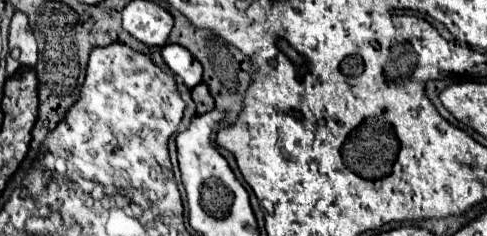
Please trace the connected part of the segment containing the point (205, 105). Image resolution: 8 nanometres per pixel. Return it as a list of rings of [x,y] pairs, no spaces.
[[[198,83],[194,89],[192,89],[192,99],[196,103],[196,113],[208,113],[210,109],[214,109],[214,101],[208,93],[208,87],[204,83]]]

